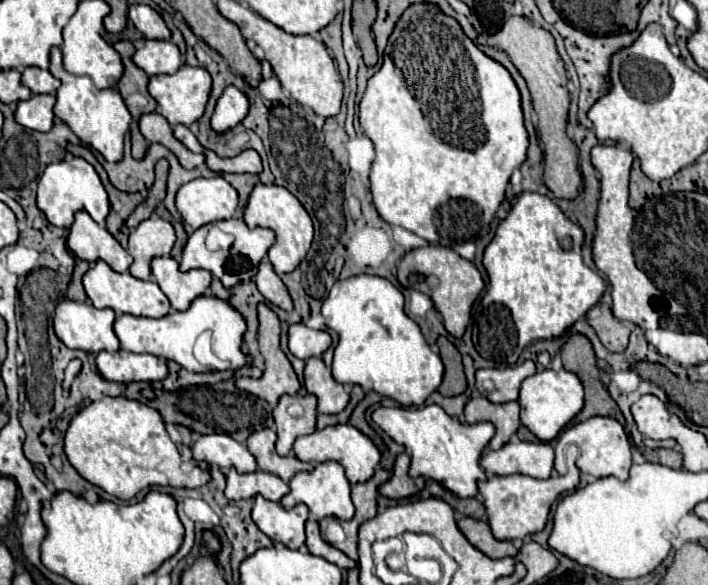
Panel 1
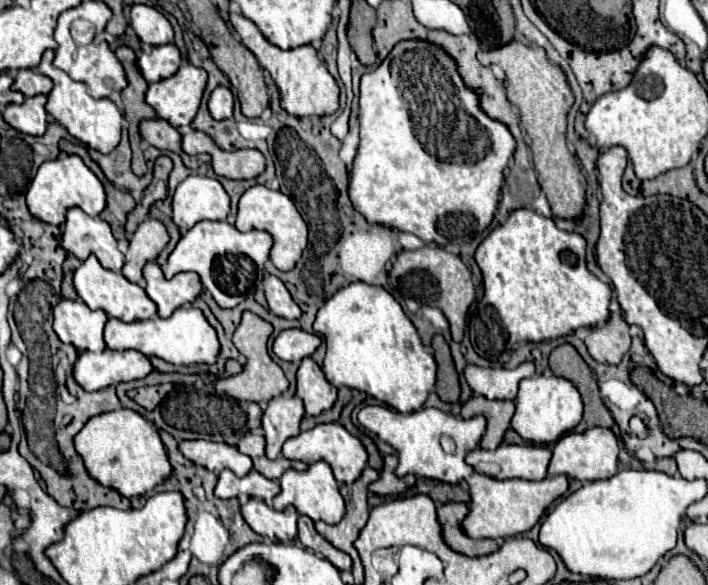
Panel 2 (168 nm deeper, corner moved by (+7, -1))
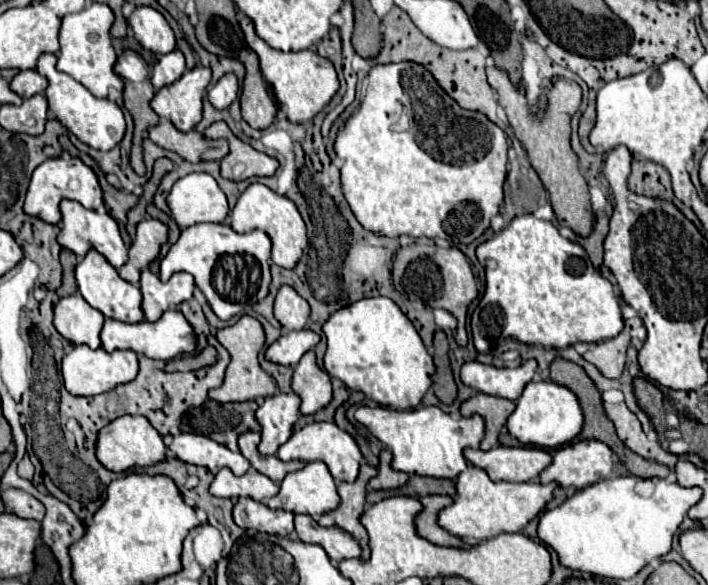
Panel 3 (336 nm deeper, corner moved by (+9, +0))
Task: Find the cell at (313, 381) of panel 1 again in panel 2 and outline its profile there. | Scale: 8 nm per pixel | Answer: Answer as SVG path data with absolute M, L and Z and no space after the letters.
M306 357L298 369L296 395L304 401L308 415L320 415L334 405L338 391L332 383L328 383L322 369L310 357Z

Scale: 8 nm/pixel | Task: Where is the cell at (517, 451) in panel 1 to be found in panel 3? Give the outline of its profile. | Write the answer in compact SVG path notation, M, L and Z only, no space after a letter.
M498 446L488 452L466 448L464 456L470 464L486 470L490 480L500 482L530 482L552 462L548 450L542 448L506 448Z

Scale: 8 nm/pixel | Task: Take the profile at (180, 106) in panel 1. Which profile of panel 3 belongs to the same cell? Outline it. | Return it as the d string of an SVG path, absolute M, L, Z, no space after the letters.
M210 68L186 70L184 76L156 92L152 110L170 120L180 132L190 132L202 120L202 94L212 80Z

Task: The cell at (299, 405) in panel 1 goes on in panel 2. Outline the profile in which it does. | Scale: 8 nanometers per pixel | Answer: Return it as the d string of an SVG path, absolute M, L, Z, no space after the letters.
M280 395L268 403L262 417L268 459L278 459L284 441L300 433L302 417L304 417L304 403L298 397Z

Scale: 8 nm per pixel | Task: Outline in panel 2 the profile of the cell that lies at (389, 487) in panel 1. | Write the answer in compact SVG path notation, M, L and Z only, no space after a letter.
M388 455L384 459L384 469L380 473L380 479L374 481L368 489L376 495L384 495L384 497L392 497L392 495L402 495L406 489L410 489L416 483L414 475L406 475L406 477L396 477L394 469L398 465L398 457L396 455Z

